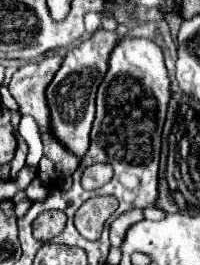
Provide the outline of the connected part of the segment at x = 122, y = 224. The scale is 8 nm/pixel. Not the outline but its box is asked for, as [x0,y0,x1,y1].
[109,209,144,248]

